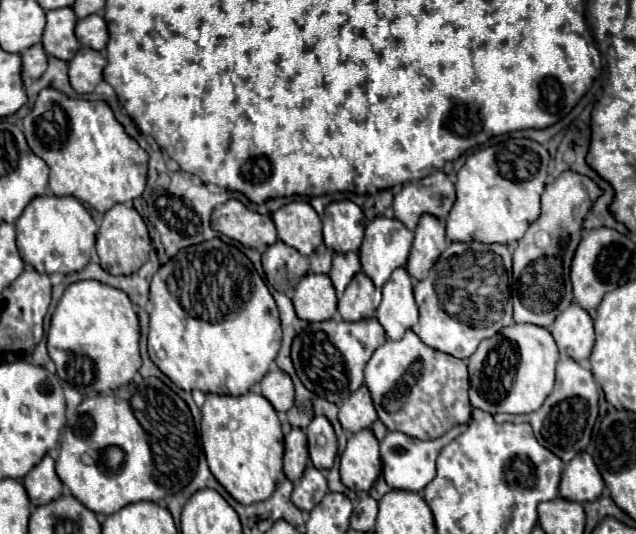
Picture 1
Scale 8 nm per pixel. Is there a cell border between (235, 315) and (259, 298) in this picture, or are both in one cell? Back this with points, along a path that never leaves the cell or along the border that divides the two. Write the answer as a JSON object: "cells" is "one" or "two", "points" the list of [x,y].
{"cells":"one","points":[[250,313]]}

